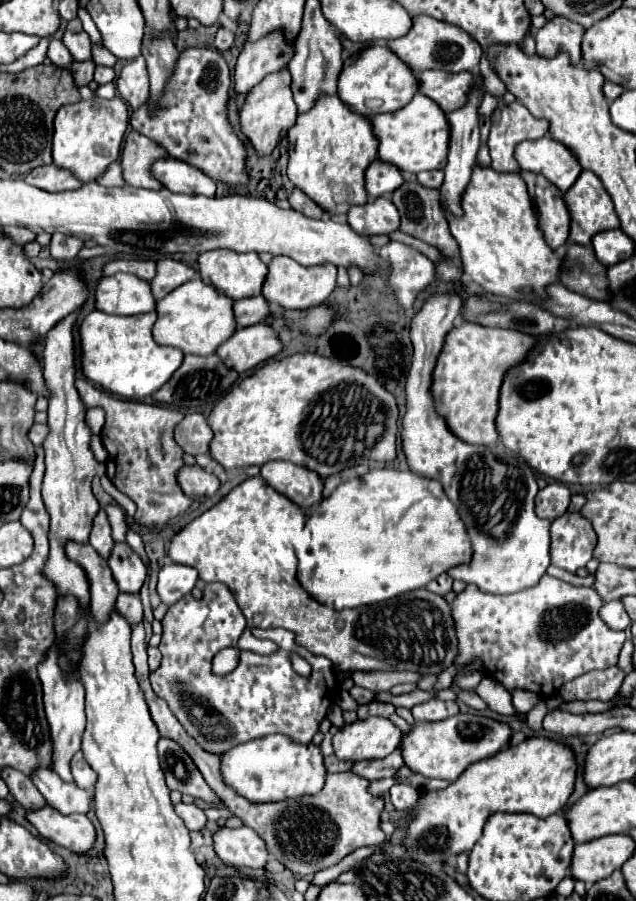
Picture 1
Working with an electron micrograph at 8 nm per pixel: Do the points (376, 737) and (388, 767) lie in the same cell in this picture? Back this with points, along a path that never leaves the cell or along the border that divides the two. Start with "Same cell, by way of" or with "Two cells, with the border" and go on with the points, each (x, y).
Two cells, with the border (354, 764), (358, 763), (359, 761), (386, 759), (389, 755), (391, 755), (391, 753), (393, 753), (393, 751), (395, 751), (395, 749), (399, 748)

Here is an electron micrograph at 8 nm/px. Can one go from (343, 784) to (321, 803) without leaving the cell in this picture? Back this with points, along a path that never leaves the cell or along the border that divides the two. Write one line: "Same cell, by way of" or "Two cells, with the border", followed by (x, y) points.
Same cell, by way of (334, 796)

